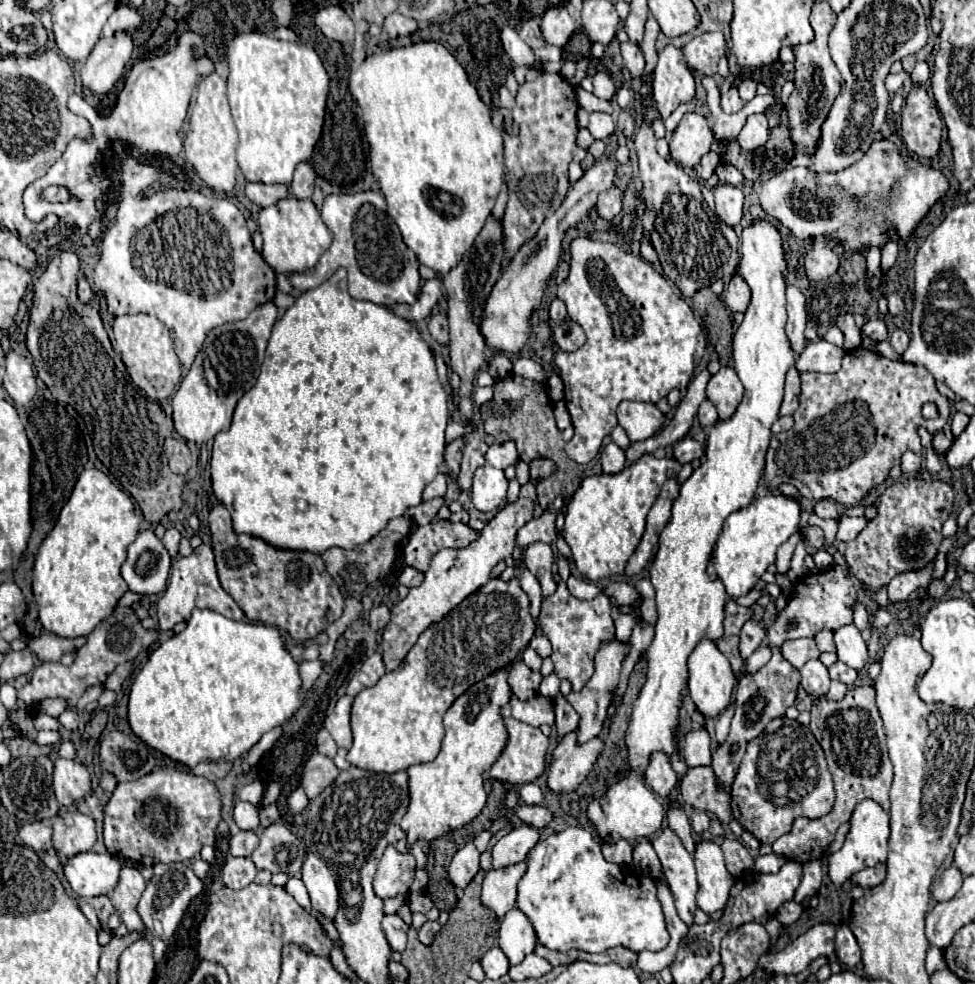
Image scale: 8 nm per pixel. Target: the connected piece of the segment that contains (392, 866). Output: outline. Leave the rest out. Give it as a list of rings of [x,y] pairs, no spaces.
[[[389,845],[379,859],[373,889],[381,899],[395,897],[397,893],[407,893],[403,879],[407,875],[415,877],[415,857],[411,853],[399,853],[393,845]]]

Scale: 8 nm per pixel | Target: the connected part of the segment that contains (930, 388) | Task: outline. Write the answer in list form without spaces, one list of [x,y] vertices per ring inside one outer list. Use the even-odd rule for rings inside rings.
[[[857,347],[857,351],[845,353],[843,367],[835,375],[801,375],[799,409],[793,413],[795,425],[789,431],[771,437],[765,465],[765,483],[771,489],[777,489],[779,483],[787,483],[791,477],[795,477],[811,489],[811,499],[815,501],[831,497],[845,507],[859,505],[873,487],[885,483],[889,469],[893,465],[899,465],[899,459],[907,449],[913,453],[921,453],[917,427],[923,425],[925,429],[929,429],[929,433],[941,431],[949,419],[949,413],[951,407],[947,397],[937,391],[935,379],[925,367],[905,361],[889,361],[879,353]],[[927,401],[933,401],[939,407],[939,417],[933,421],[927,421],[921,415],[921,405]]]

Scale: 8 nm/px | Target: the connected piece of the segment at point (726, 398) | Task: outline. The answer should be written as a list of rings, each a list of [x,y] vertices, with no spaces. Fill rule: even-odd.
[[[721,367],[719,373],[715,373],[709,379],[707,385],[707,399],[717,407],[719,419],[729,419],[743,397],[743,385],[731,367]]]

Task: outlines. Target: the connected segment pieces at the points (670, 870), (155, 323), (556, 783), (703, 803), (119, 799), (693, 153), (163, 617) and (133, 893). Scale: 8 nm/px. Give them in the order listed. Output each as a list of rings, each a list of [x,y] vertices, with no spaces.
[[[665,827],[657,837],[653,837],[651,845],[663,865],[679,917],[683,919],[683,923],[693,925],[693,913],[697,909],[697,875],[693,867],[693,857],[687,853],[675,831],[669,827]]]
[[[121,315],[113,323],[113,335],[115,335],[115,349],[121,355],[121,361],[127,367],[127,373],[131,379],[153,399],[167,399],[177,385],[181,383],[183,371],[181,371],[181,361],[177,359],[173,351],[173,341],[169,329],[151,315]]]
[[[577,729],[567,733],[551,755],[547,767],[547,785],[555,793],[573,791],[593,769],[605,743],[601,737],[593,737],[587,743],[577,741]]]
[[[693,767],[681,779],[681,801],[699,809],[715,813],[723,823],[733,819],[729,795],[717,789],[715,773],[711,767]]]
[[[162,759],[149,775],[137,781],[119,783],[117,789],[113,791],[105,807],[105,827],[103,827],[105,847],[109,849],[111,855],[119,859],[131,859],[139,865],[175,863],[175,861],[189,861],[201,851],[203,845],[215,843],[215,829],[221,821],[221,807],[223,807],[215,783],[211,783],[205,777],[193,775],[191,770],[188,771],[175,761],[168,761]]]
[[[685,113],[669,143],[671,157],[683,167],[695,167],[715,145],[713,131],[701,113]]]
[[[205,543],[199,545],[197,549],[193,549],[193,553],[189,557],[177,557],[173,561],[169,583],[167,583],[167,591],[159,599],[159,609],[157,609],[161,631],[169,631],[169,629],[173,629],[175,623],[187,621],[191,617],[191,611],[195,607],[201,607],[201,605],[207,607],[207,609],[213,609],[213,611],[229,617],[229,619],[235,619],[235,621],[243,621],[245,619],[245,615],[239,609],[239,605],[235,603],[235,599],[223,591],[223,587],[219,583],[219,577],[217,577],[213,551]]]
[[[123,867],[119,873],[119,883],[113,889],[111,903],[115,905],[117,913],[121,915],[121,921],[127,925],[129,931],[145,929],[139,913],[137,913],[137,901],[141,899],[145,891],[145,879],[141,873],[133,867]]]

